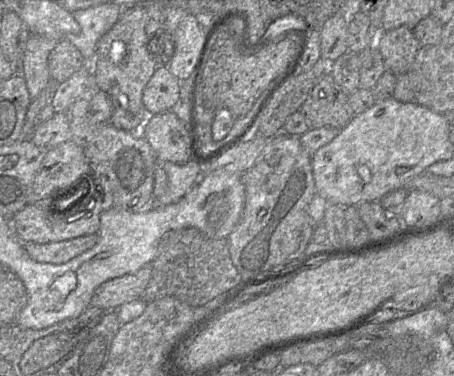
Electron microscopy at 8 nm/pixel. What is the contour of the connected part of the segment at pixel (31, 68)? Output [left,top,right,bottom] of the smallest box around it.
[20,34,58,100]

